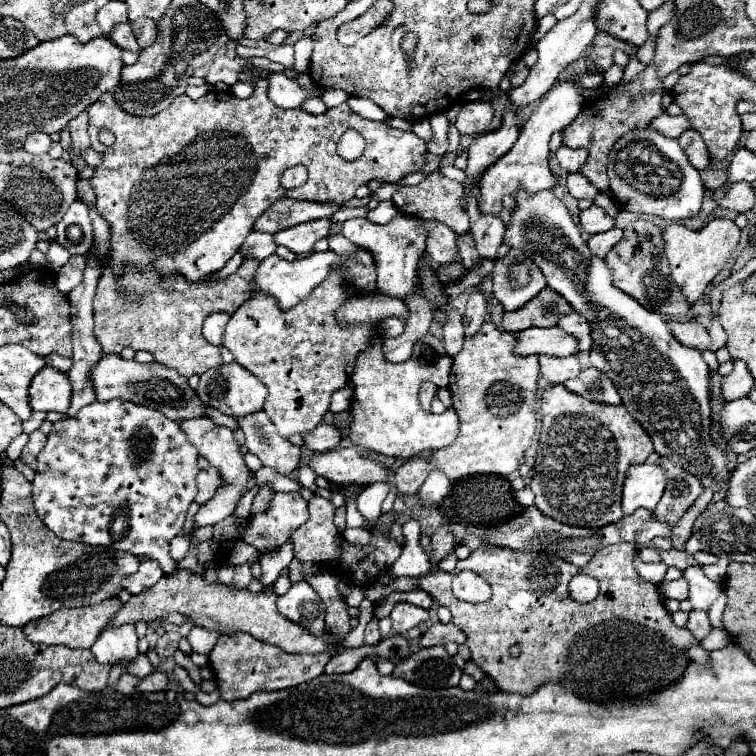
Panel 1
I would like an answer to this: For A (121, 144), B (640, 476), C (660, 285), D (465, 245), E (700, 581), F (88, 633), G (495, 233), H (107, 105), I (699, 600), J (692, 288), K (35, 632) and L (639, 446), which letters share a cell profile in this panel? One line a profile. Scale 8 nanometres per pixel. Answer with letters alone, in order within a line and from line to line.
A H
B
C
D
E I
F K
G
J
L

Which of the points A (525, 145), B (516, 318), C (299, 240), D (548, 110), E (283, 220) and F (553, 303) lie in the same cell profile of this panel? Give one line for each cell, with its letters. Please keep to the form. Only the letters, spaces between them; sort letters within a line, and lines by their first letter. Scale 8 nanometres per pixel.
A D
B F
C
E

